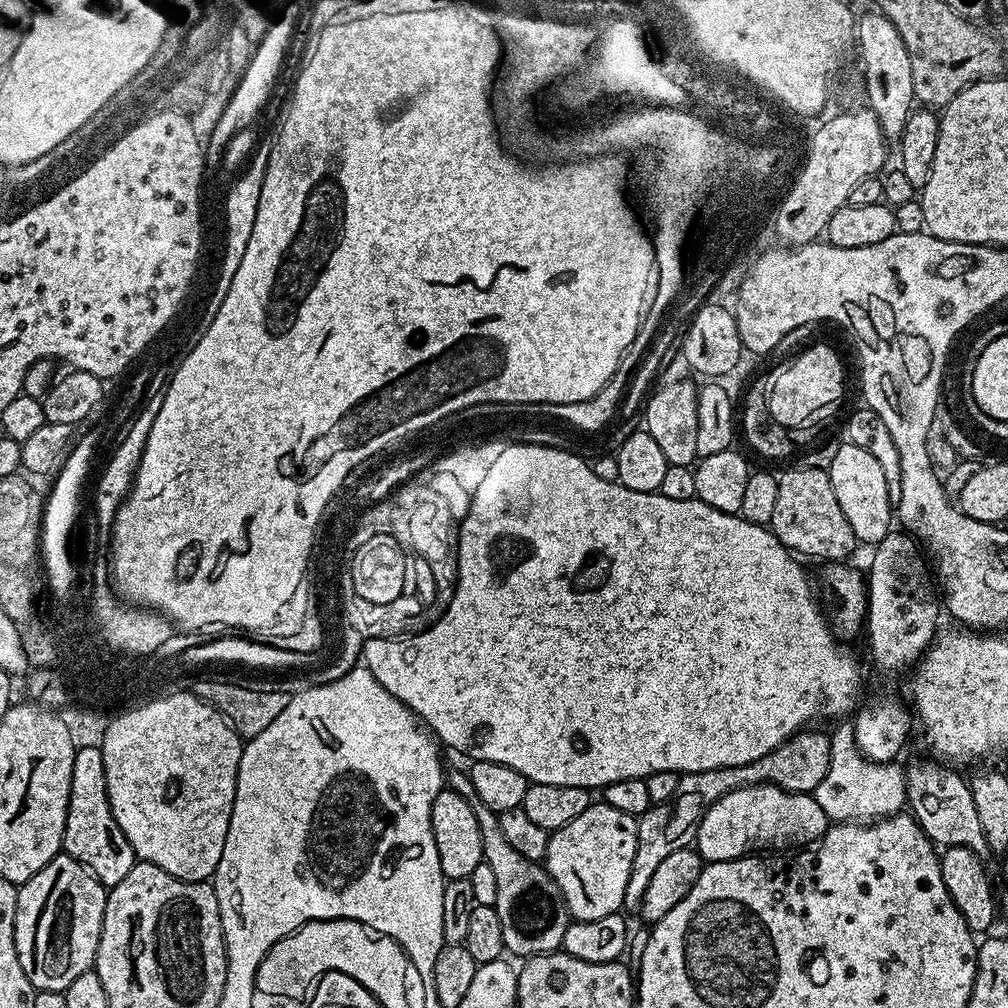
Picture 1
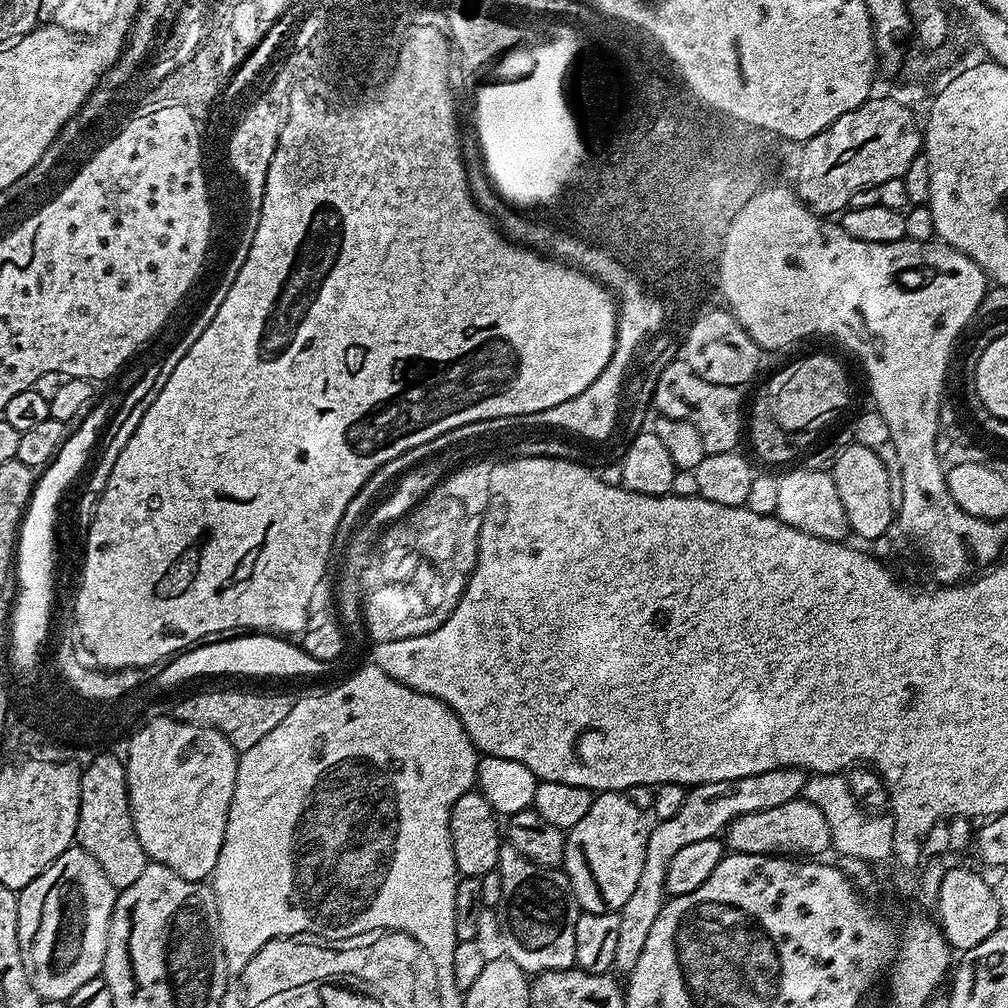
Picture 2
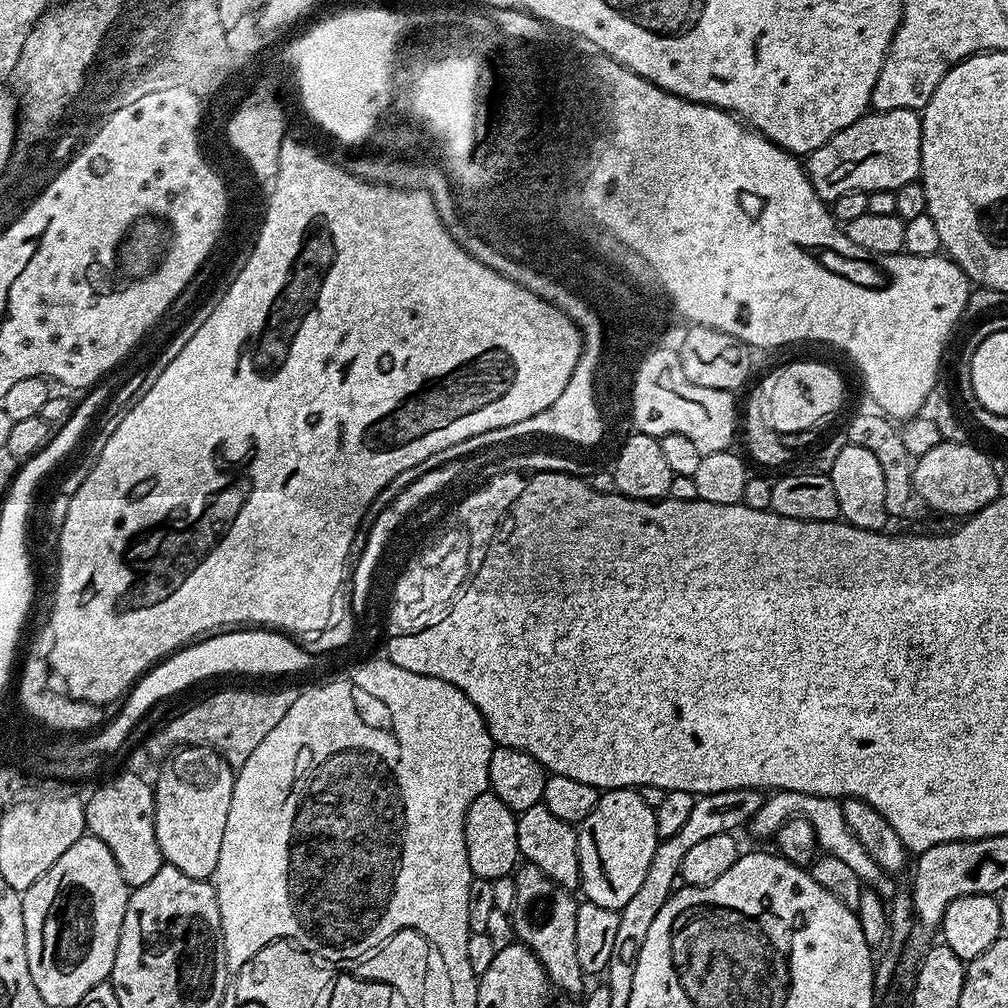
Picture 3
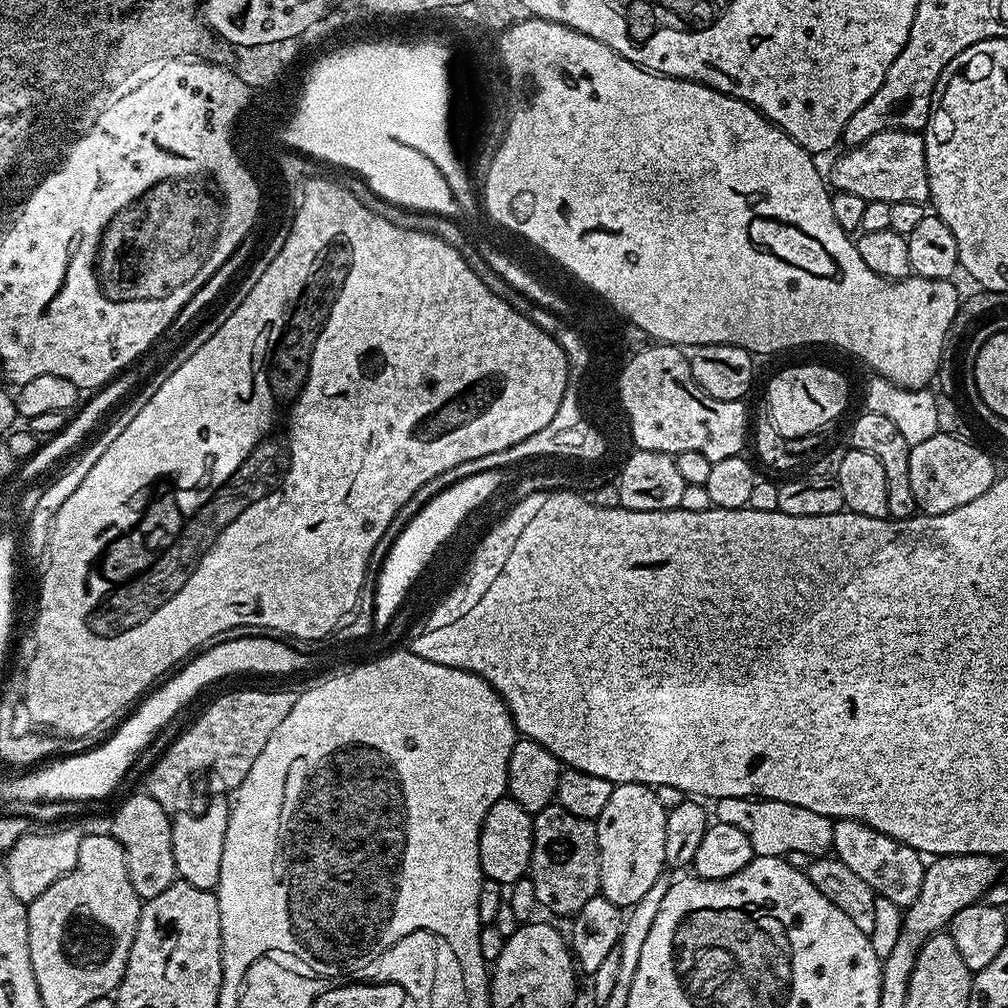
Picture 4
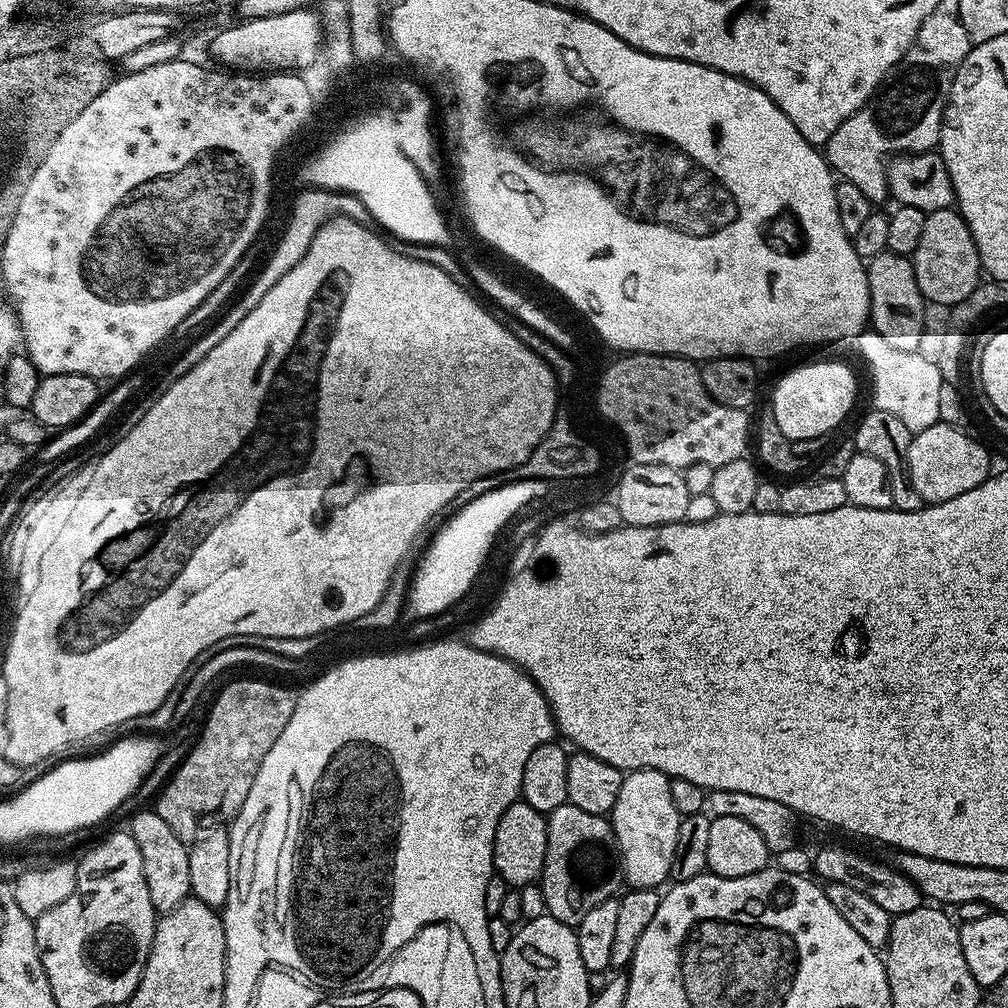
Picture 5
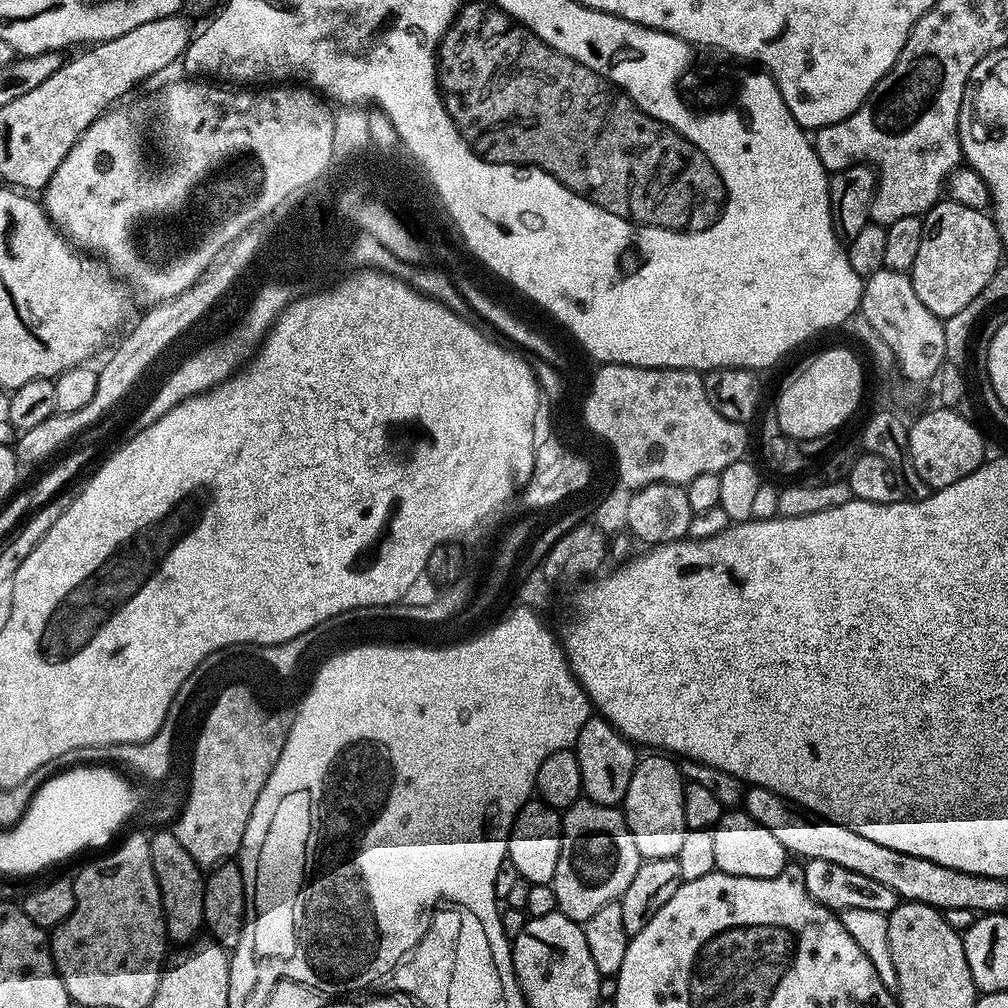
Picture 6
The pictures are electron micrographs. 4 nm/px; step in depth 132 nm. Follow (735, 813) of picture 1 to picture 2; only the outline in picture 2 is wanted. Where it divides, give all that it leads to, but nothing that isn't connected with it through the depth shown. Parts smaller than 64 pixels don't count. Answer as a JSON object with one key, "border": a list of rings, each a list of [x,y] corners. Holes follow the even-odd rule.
{"border":[[[803,798],[791,800],[774,810],[758,810],[754,814],[740,816],[726,829],[726,844],[733,853],[745,852],[751,856],[778,856],[781,858],[820,858],[824,851],[833,847],[830,826],[818,806]]]}

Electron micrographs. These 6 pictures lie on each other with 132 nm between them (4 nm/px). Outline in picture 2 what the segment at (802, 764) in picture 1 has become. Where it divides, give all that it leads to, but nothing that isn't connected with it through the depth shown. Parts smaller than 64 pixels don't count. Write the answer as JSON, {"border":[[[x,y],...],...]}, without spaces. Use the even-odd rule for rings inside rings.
{"border":[[[775,768],[766,770],[766,774],[754,774],[726,782],[706,782],[689,787],[686,802],[682,802],[682,810],[678,810],[674,818],[666,818],[651,825],[646,842],[646,862],[642,866],[642,878],[638,878],[638,886],[634,886],[634,894],[630,894],[626,906],[619,910],[618,954],[615,967],[621,968],[624,974],[630,974],[634,966],[638,966],[638,958],[642,958],[642,946],[646,946],[646,938],[650,938],[650,926],[654,926],[654,918],[658,918],[660,909],[666,903],[664,879],[670,866],[670,858],[674,858],[674,854],[678,854],[682,846],[719,837],[728,825],[740,816],[754,814],[758,810],[774,810],[774,806],[801,799],[805,781],[805,769]]]}

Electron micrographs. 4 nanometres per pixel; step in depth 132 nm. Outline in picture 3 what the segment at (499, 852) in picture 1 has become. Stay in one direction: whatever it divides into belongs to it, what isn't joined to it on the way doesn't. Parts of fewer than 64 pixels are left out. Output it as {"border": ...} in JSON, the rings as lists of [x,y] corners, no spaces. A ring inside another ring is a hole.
{"border":[[[533,864],[521,865],[514,874],[515,904],[510,913],[517,941],[531,949],[533,954],[543,962],[549,983],[560,988],[570,998],[581,997],[586,990],[584,980],[586,973],[578,963],[575,945],[575,927],[579,901],[569,889],[553,882],[548,875],[538,870]]]}

